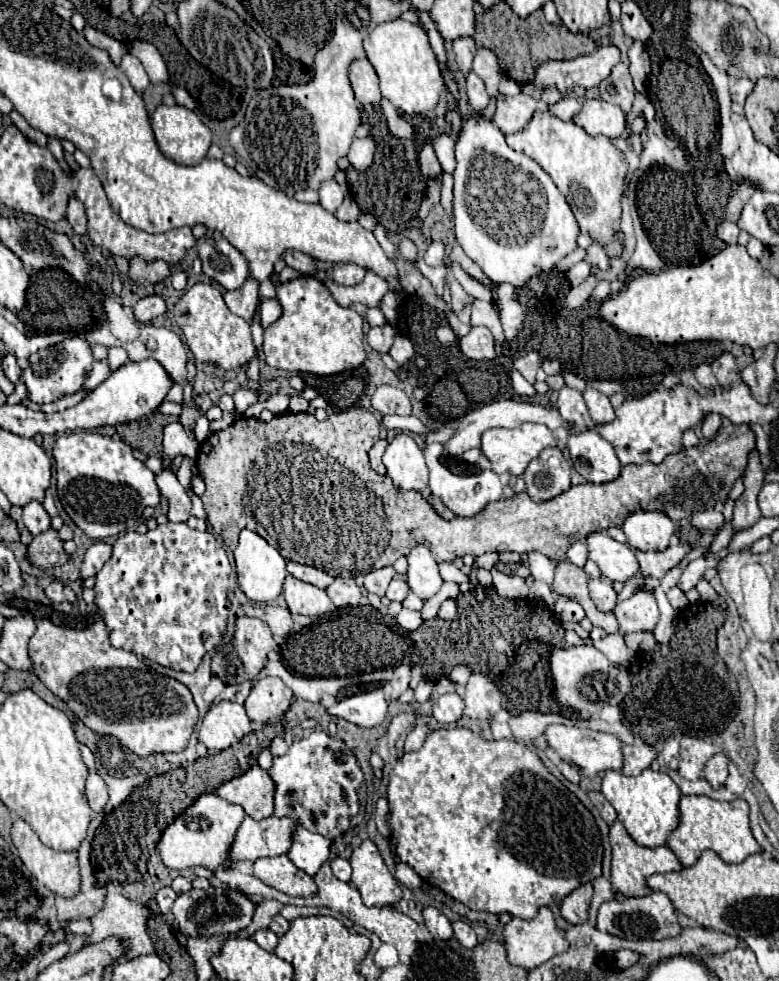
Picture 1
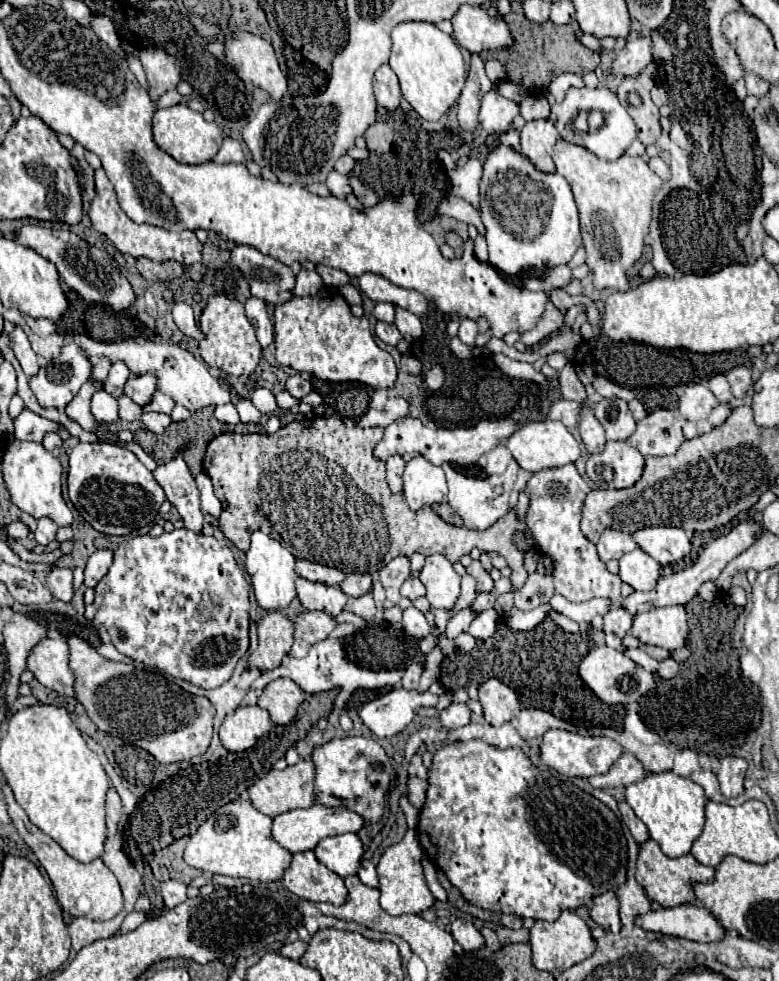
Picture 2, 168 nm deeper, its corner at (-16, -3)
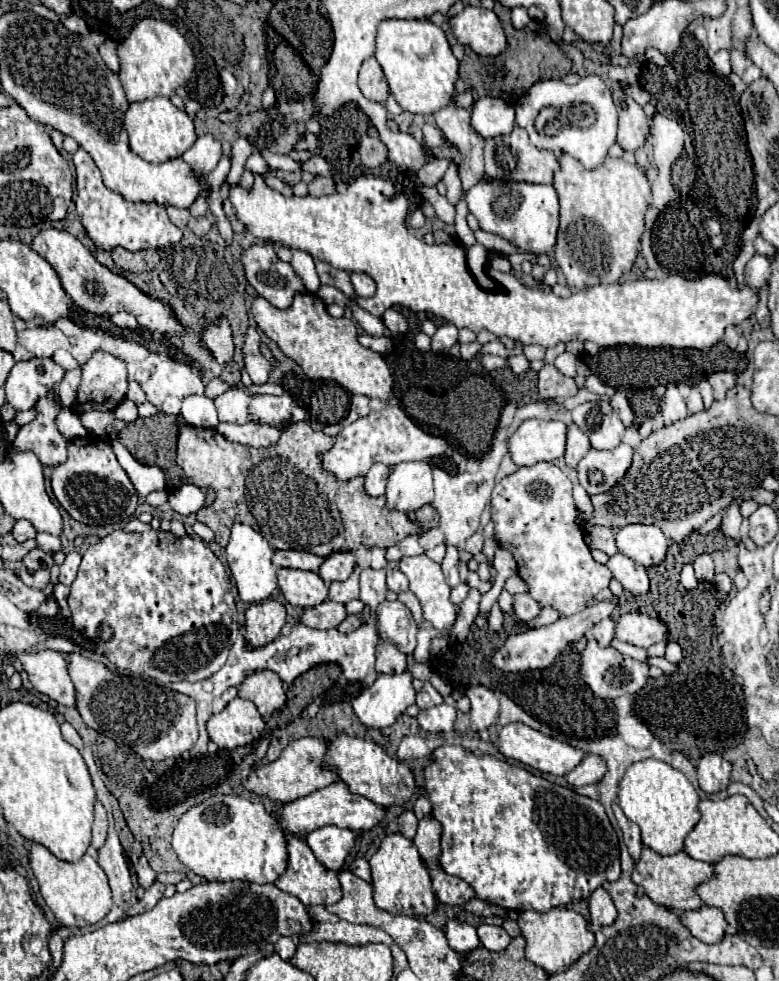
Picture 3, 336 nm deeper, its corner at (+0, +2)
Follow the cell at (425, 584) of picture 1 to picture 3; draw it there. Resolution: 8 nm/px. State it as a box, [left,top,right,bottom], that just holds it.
[400,554,456,630]

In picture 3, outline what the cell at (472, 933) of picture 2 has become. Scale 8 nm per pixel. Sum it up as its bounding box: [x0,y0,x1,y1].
[444,920,480,954]

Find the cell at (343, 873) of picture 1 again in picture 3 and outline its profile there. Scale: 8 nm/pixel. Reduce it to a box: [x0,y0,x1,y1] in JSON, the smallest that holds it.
[350,858,370,882]

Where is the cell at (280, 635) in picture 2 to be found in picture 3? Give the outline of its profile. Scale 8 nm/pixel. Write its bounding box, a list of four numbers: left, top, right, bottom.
[246,600,286,648]

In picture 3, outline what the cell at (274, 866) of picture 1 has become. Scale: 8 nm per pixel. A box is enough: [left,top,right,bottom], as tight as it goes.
[274,836,342,906]

